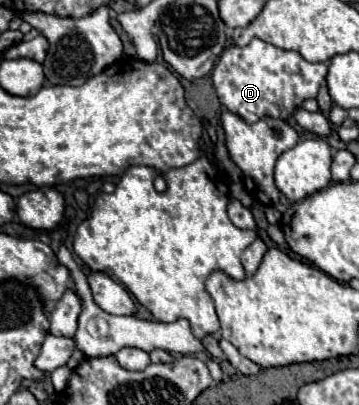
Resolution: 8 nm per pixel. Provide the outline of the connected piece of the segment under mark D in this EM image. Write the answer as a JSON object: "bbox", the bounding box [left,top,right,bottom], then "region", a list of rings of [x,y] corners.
{"bbox":[213,38,325,124],"region":[[[255,38],[245,48],[225,48],[225,52],[213,68],[213,86],[219,96],[219,102],[227,106],[229,112],[241,116],[245,122],[251,124],[263,116],[287,120],[293,114],[293,108],[301,106],[305,98],[317,96],[325,76],[325,64],[307,62],[297,52],[287,52]]]}

